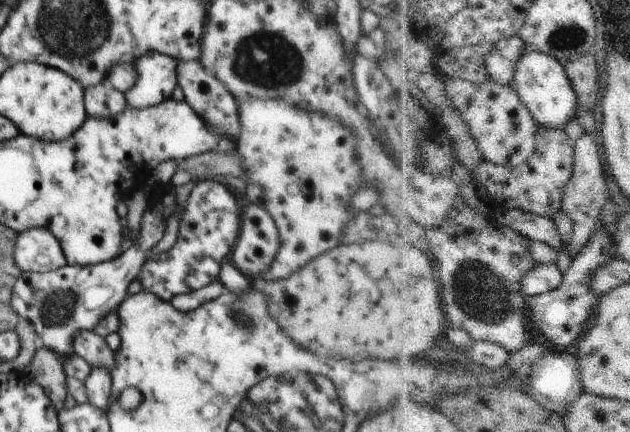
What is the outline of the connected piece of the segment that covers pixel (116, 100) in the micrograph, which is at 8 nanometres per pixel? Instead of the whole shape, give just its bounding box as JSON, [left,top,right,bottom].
[84,81,127,119]

